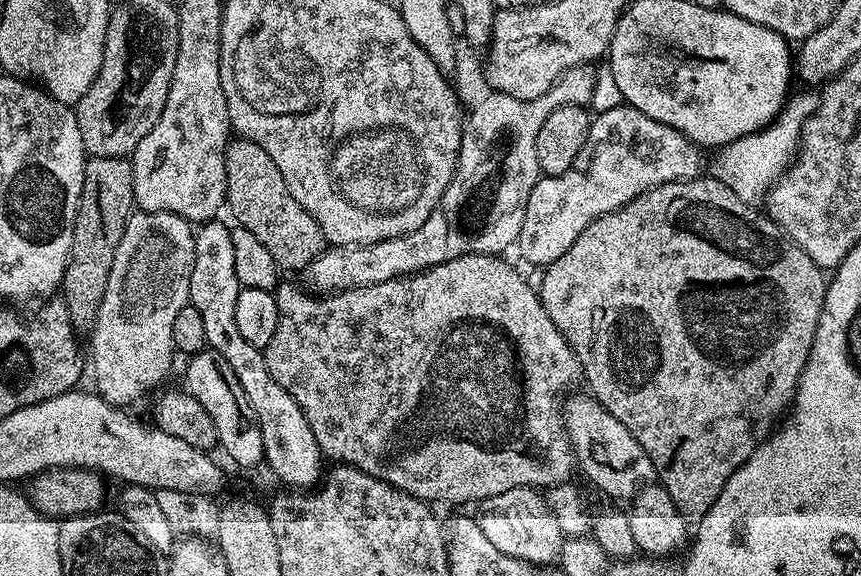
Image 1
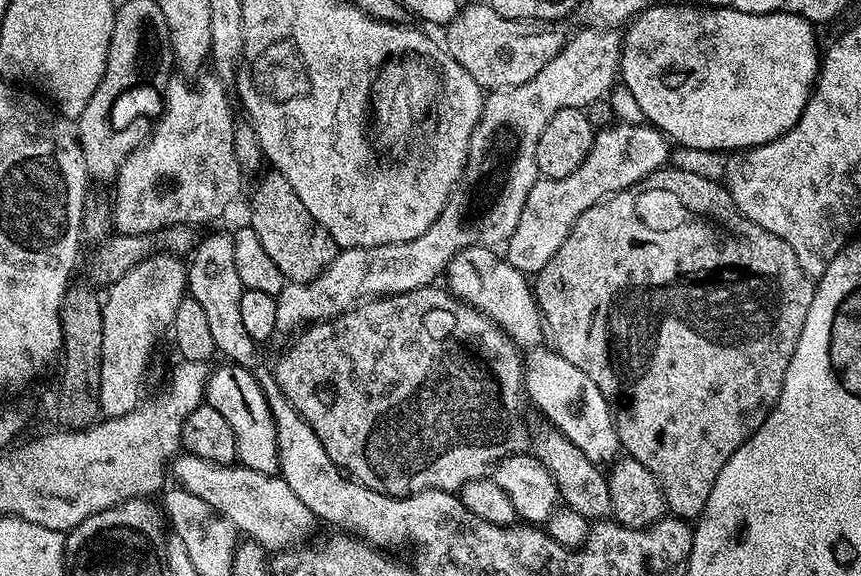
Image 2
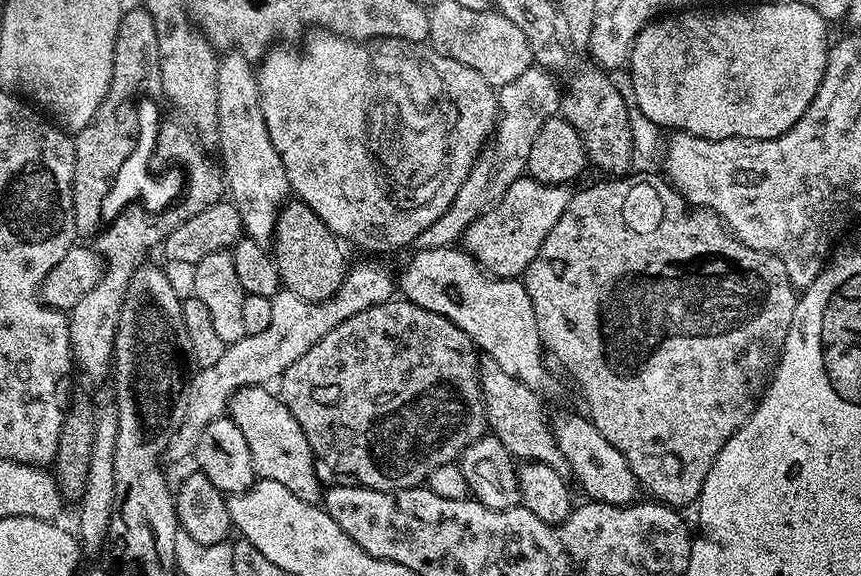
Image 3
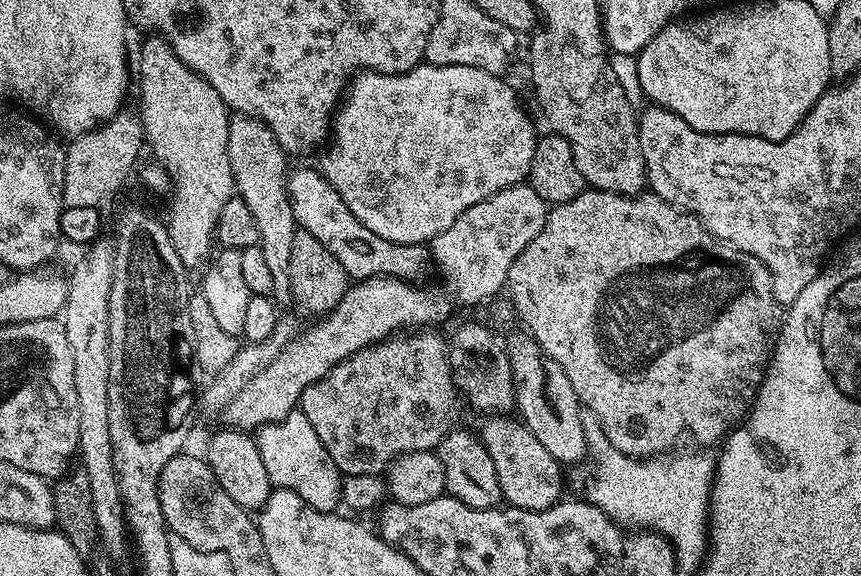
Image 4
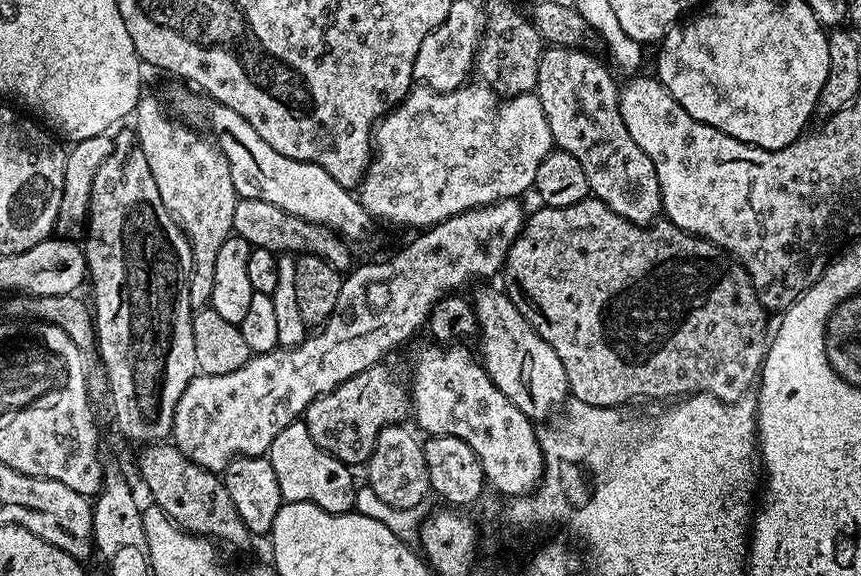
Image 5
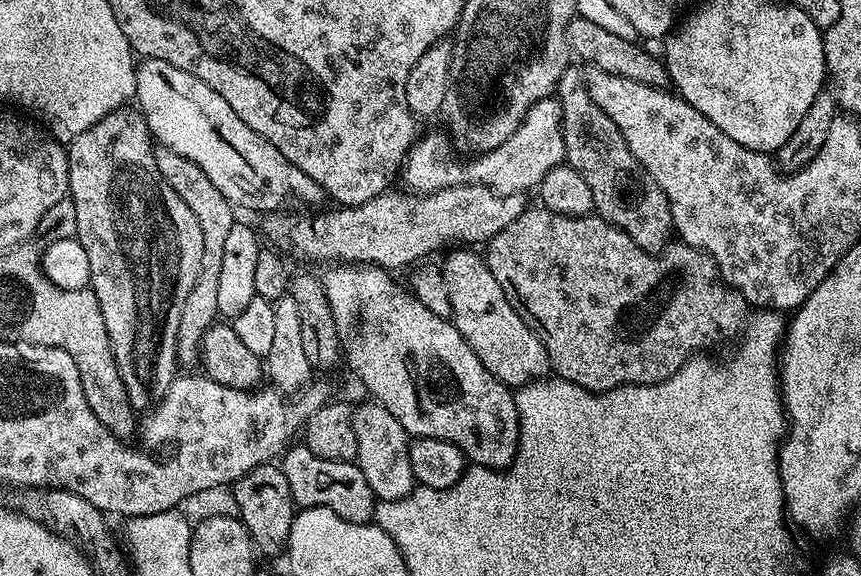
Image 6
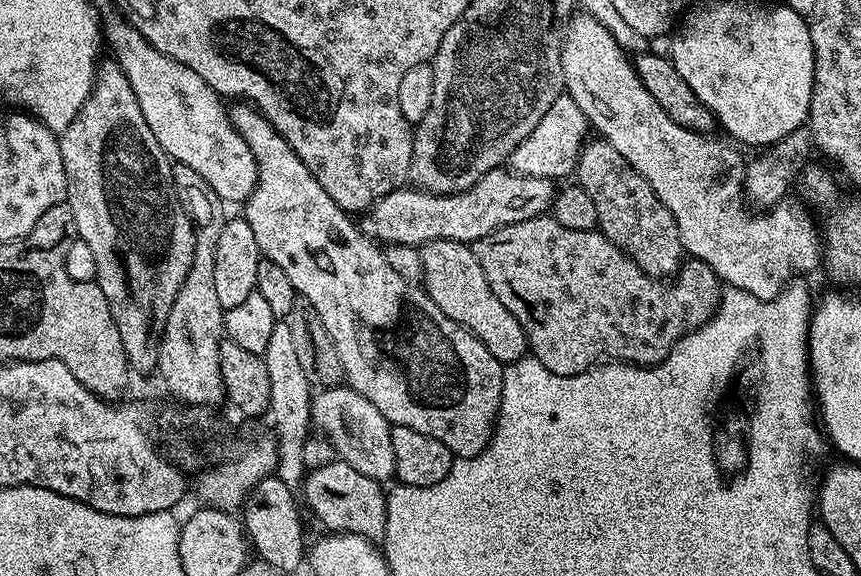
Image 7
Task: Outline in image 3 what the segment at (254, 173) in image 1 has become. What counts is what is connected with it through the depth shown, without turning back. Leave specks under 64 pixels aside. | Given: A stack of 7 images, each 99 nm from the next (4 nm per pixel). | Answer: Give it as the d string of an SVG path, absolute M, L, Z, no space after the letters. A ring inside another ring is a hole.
M299 198L289 199L280 210L274 237L274 255L281 285L310 302L329 300L342 286L350 261L344 253L345 245L322 222L322 218Z

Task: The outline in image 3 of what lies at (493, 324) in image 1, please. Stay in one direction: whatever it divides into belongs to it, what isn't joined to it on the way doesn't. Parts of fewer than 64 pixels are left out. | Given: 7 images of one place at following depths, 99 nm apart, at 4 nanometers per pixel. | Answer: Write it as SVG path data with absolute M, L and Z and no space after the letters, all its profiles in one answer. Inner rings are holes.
M403 298L387 300L385 304L374 306L370 310L362 310L362 314L354 314L354 318L346 318L330 334L323 336L298 362L294 362L278 381L278 395L284 405L298 418L298 426L302 426L302 432L306 434L306 440L310 442L312 452L321 465L333 468L340 476L349 476L349 481L357 485L373 488L379 492L397 492L407 488L421 487L427 481L430 474L438 466L455 464L469 444L472 444L482 435L482 391L480 385L481 365L478 363L478 349L454 322L450 322L442 314L434 314L430 310L422 310L422 306L412 304Z

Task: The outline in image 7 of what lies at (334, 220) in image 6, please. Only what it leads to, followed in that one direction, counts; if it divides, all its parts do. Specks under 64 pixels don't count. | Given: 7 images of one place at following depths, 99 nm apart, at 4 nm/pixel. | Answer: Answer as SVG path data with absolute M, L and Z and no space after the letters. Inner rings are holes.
M501 166L490 170L490 174L486 174L478 182L474 182L474 186L449 196L425 192L415 186L395 188L390 194L373 202L368 207L368 211L359 217L358 223L360 231L364 235L384 246L389 244L423 246L435 240L453 240L471 246L478 238L490 234L502 226L526 222L535 216L545 215L552 207L553 195L553 181L546 178L523 176L520 172L513 172L507 167Z

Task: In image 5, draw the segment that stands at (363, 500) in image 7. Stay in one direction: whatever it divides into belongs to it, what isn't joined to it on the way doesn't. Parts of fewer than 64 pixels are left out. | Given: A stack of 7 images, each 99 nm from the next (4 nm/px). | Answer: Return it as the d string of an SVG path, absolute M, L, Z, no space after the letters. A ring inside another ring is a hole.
M303 419L286 426L286 430L274 438L266 455L278 478L281 501L289 504L310 502L327 512L350 512L355 509L358 481L352 477L353 469L330 453L322 451L318 442L310 438L310 430L306 430Z

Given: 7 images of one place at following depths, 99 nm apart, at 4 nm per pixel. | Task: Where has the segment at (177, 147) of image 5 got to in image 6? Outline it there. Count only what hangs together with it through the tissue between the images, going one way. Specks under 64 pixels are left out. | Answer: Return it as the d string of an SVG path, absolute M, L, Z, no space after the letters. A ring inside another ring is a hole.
M167 150L156 153L158 170L164 181L172 187L190 206L194 218L198 218L198 227L202 230L202 266L198 270L198 278L194 286L190 286L190 294L186 294L186 302L182 302L182 318L178 318L178 342L176 343L176 358L181 365L197 363L200 360L200 343L206 330L217 323L220 311L218 310L218 278L222 271L222 249L226 237L230 234L230 226L234 222L234 205L216 189L214 182L198 170L190 158L182 158L182 154L174 154Z

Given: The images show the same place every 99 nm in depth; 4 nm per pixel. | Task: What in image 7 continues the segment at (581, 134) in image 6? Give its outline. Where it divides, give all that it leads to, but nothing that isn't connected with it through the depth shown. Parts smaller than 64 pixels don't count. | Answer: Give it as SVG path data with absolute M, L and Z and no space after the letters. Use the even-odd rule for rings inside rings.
M592 138L581 147L574 180L582 190L586 190L586 194L590 194L590 198L594 198L598 231L610 238L610 242L622 249L642 271L657 278L671 278L680 271L686 253L674 214L666 210L650 182L646 182L646 178L642 178L642 174L638 174L638 170L634 170L634 166L630 166L630 162L610 146L610 142Z

